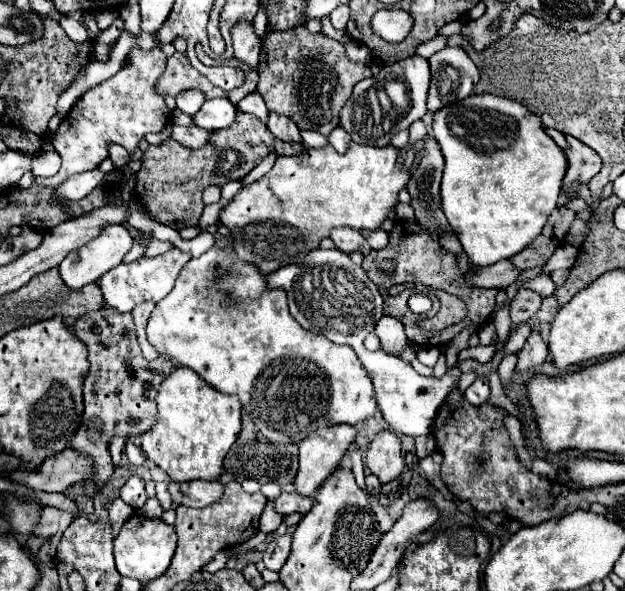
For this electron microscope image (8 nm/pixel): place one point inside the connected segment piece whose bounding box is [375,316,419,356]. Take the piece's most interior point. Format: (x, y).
(390, 331)

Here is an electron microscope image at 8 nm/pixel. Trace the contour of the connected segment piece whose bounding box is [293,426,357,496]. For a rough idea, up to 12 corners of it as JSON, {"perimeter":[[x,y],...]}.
{"perimeter":[[353,426],[315,430],[299,444],[295,492],[313,490],[339,466]]}

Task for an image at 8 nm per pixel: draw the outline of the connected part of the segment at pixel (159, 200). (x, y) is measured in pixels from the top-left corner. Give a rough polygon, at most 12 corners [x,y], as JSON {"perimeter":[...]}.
{"perimeter":[[253,114],[199,148],[149,146],[135,200],[175,230],[197,226],[211,184],[263,156],[303,152]]}

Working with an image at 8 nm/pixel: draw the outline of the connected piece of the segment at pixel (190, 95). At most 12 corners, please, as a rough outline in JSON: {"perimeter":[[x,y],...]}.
{"perimeter":[[197,88],[177,94],[179,110],[195,116],[205,96]]}

